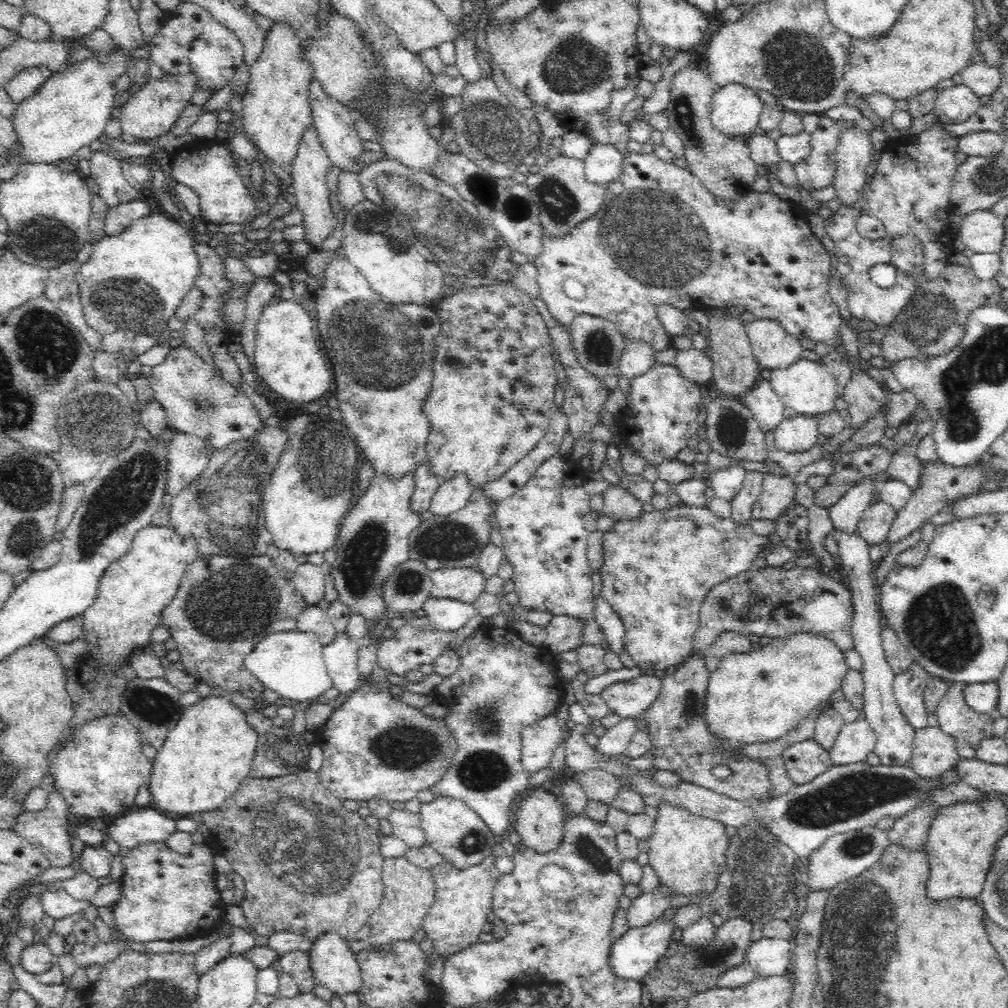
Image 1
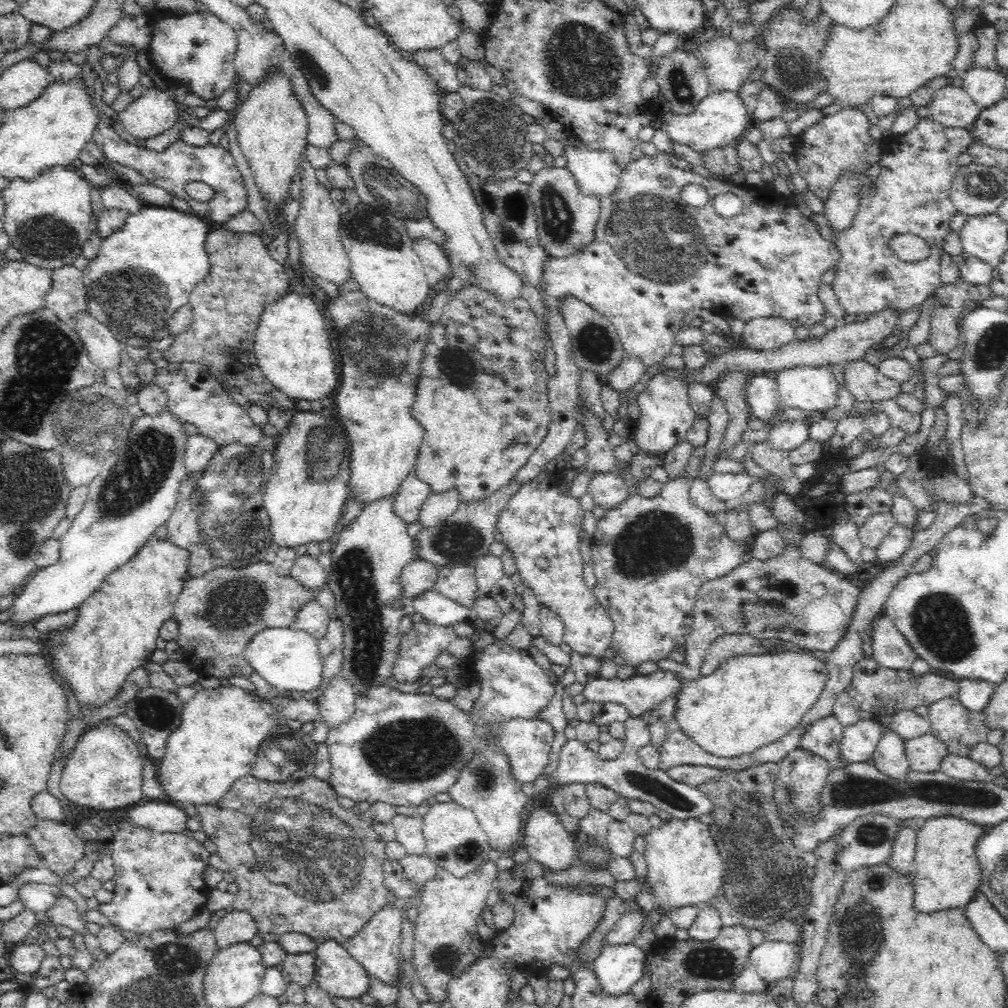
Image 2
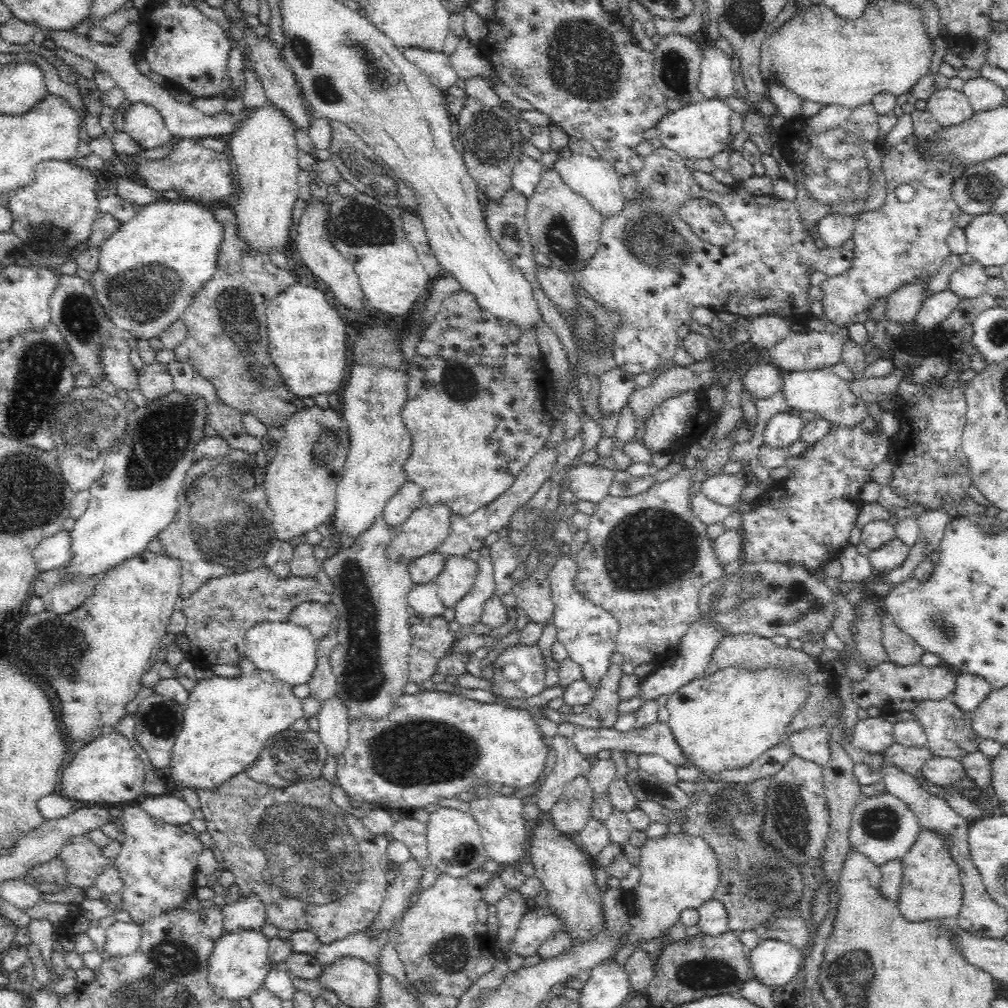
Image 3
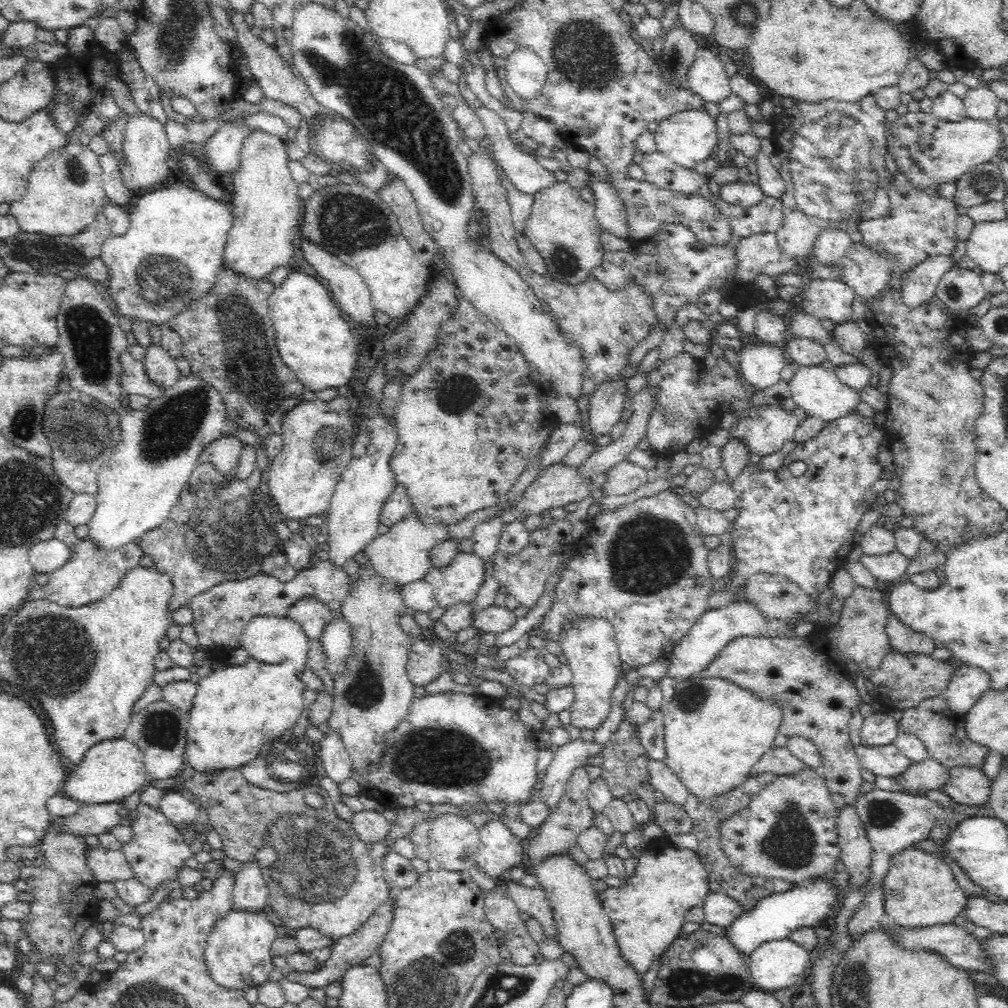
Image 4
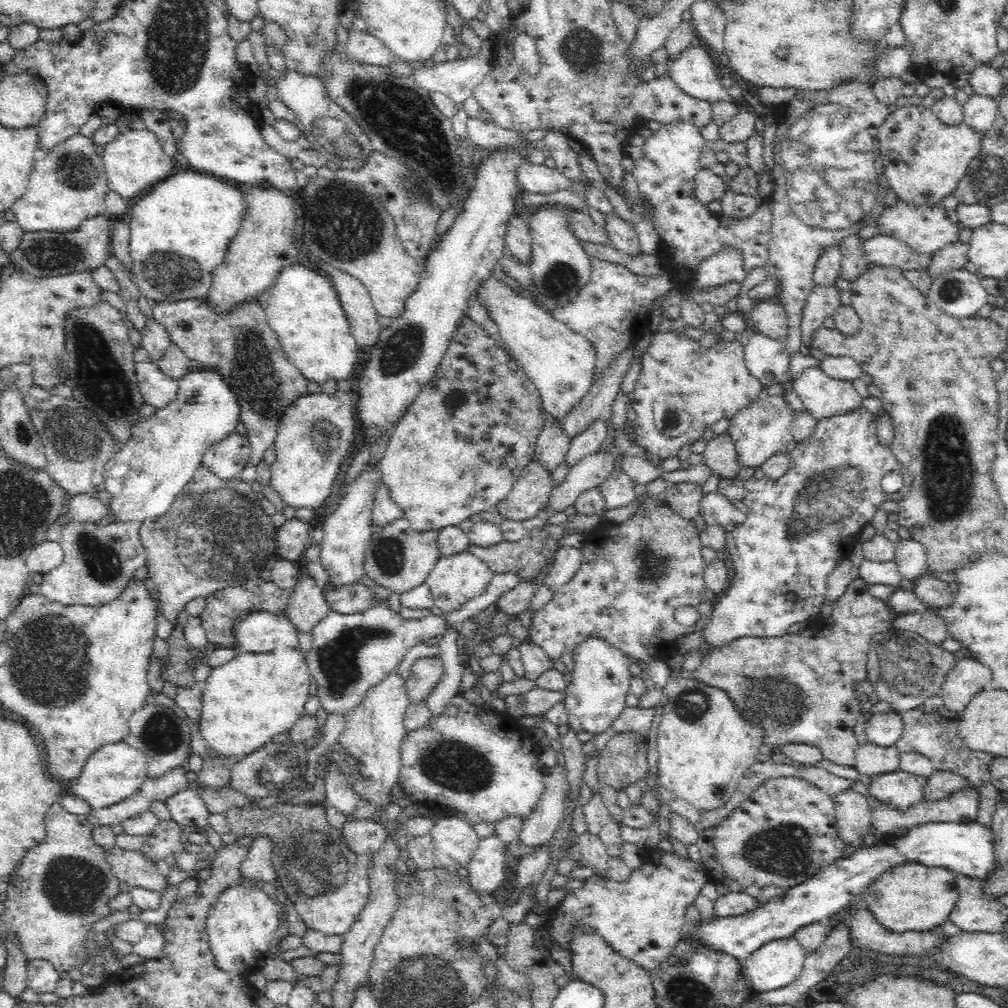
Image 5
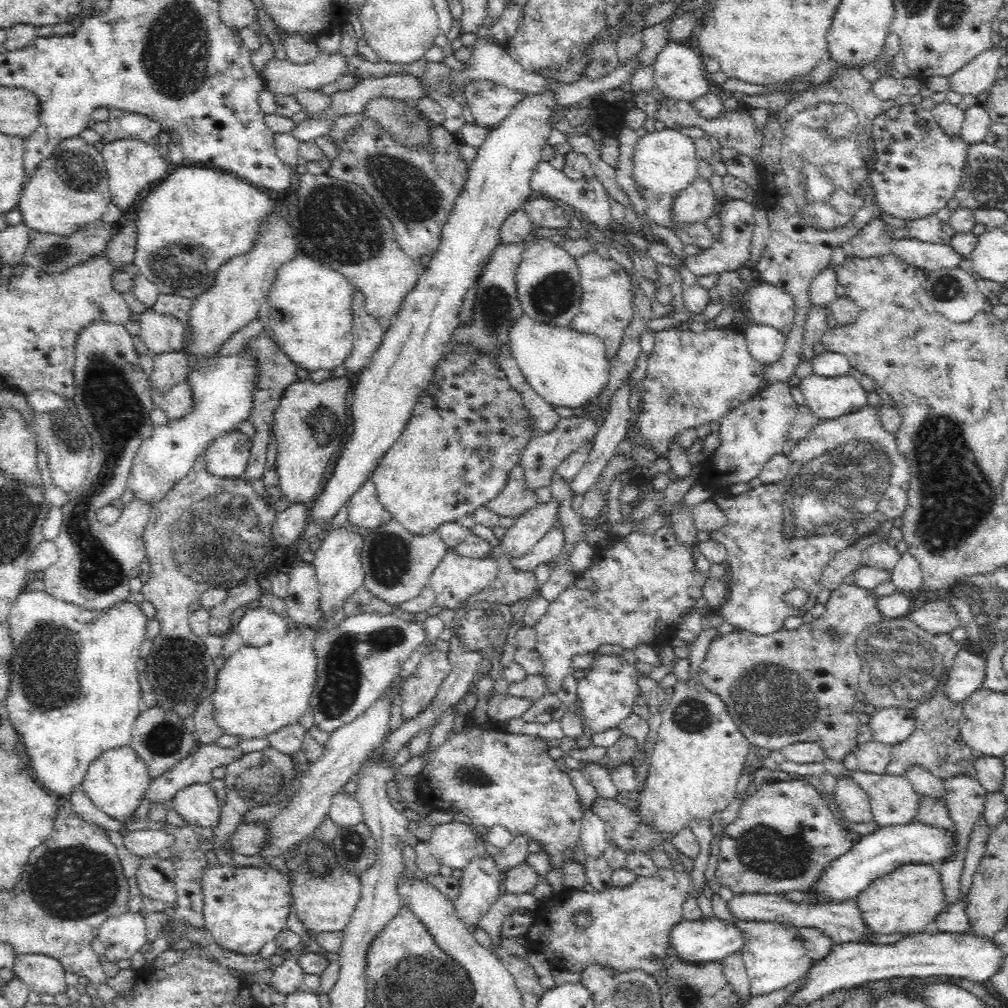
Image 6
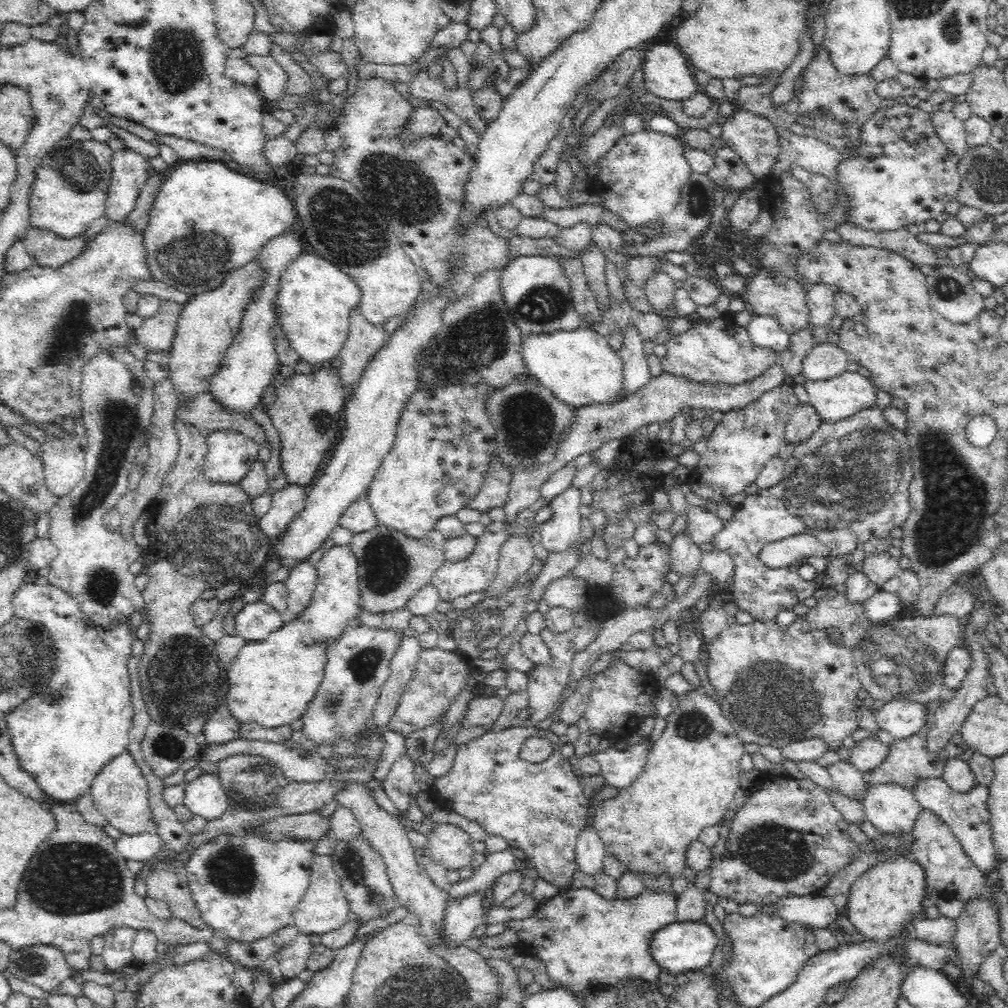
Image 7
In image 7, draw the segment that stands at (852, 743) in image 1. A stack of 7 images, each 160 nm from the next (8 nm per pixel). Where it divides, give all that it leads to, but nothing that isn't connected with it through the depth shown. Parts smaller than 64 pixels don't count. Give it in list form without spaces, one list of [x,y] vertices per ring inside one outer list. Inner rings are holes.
[[[892,700],[885,703],[875,712],[879,730],[890,734],[894,741],[901,741],[912,736],[922,728],[925,721],[924,704]]]

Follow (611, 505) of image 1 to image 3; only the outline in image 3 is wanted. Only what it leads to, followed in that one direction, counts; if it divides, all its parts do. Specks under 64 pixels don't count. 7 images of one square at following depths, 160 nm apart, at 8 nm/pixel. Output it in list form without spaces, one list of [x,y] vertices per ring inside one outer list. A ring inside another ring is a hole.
[[[579,463],[563,473],[562,485],[570,481],[570,487],[578,500],[598,504],[610,496],[610,486],[614,482],[615,471],[598,465]]]

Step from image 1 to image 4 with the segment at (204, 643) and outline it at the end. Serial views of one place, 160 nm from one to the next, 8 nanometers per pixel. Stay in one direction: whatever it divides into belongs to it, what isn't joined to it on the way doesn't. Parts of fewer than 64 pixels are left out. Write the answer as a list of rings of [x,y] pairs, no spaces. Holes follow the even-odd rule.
[[[315,560],[309,569],[298,572],[294,579],[286,582],[261,571],[244,580],[216,584],[192,598],[188,605],[193,614],[191,625],[196,631],[201,649],[206,652],[208,658],[225,658],[230,652],[242,647],[241,634],[250,620],[256,616],[286,617],[294,604],[307,597],[327,605],[338,615],[340,604],[346,600],[346,594],[350,590],[350,584],[350,577],[330,561]]]

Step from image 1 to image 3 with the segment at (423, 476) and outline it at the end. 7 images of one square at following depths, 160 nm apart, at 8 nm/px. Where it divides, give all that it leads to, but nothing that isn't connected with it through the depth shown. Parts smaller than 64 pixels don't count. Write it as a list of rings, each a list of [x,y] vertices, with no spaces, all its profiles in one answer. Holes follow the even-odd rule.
[[[406,481],[389,499],[383,508],[382,516],[389,526],[399,528],[408,520],[408,516],[424,504],[420,485]]]

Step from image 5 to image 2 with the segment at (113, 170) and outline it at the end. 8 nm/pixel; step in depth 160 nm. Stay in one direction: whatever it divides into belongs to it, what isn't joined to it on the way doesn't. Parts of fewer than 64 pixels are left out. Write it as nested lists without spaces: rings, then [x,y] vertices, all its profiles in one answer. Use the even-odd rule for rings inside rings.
[[[146,88],[142,96],[133,101],[118,112],[116,119],[126,132],[138,139],[148,140],[170,130],[180,117],[181,105],[162,88]]]

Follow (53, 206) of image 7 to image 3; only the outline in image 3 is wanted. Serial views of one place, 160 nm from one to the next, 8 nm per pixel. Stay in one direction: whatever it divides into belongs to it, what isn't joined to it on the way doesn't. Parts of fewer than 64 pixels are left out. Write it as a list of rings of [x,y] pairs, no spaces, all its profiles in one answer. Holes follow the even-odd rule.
[[[48,160],[38,164],[32,184],[7,194],[7,207],[13,218],[11,231],[23,246],[47,256],[80,250],[88,241],[100,211],[97,196],[100,180],[98,173],[74,165],[71,161]]]

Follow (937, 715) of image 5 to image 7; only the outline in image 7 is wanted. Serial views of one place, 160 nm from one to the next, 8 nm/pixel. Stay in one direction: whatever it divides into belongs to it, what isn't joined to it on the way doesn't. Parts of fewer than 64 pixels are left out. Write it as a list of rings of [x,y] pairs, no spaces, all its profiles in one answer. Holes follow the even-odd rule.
[[[946,689],[941,692],[941,695],[936,700],[927,702],[923,706],[923,710],[925,710],[925,721],[923,722],[922,728],[918,729],[918,732],[915,732],[912,736],[901,741],[893,741],[890,744],[890,750],[886,756],[886,760],[866,775],[866,786],[873,785],[874,783],[887,783],[888,781],[892,781],[892,783],[902,785],[902,787],[911,791],[914,783],[919,778],[942,777],[943,768],[950,758],[957,758],[958,760],[969,762],[975,751],[970,748],[970,745],[964,742],[960,731],[956,731],[953,735],[950,735],[946,744],[942,745],[937,751],[930,751],[928,749],[928,732],[931,731],[932,724],[936,722],[936,714],[952,698],[954,698],[954,693]]]

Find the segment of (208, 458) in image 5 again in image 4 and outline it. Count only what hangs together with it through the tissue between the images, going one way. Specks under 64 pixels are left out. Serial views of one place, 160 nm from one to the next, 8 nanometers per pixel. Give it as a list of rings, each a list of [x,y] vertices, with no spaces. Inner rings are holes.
[[[225,434],[210,441],[198,456],[198,462],[210,462],[219,471],[238,466],[241,441],[232,434]]]

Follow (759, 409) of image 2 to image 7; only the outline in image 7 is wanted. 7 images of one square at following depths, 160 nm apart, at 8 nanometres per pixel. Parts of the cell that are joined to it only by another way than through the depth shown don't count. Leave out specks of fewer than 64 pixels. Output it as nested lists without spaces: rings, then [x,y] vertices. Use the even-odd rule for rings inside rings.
[[[756,314],[749,320],[747,332],[756,348],[767,348],[777,356],[788,348],[791,336],[775,318]]]

